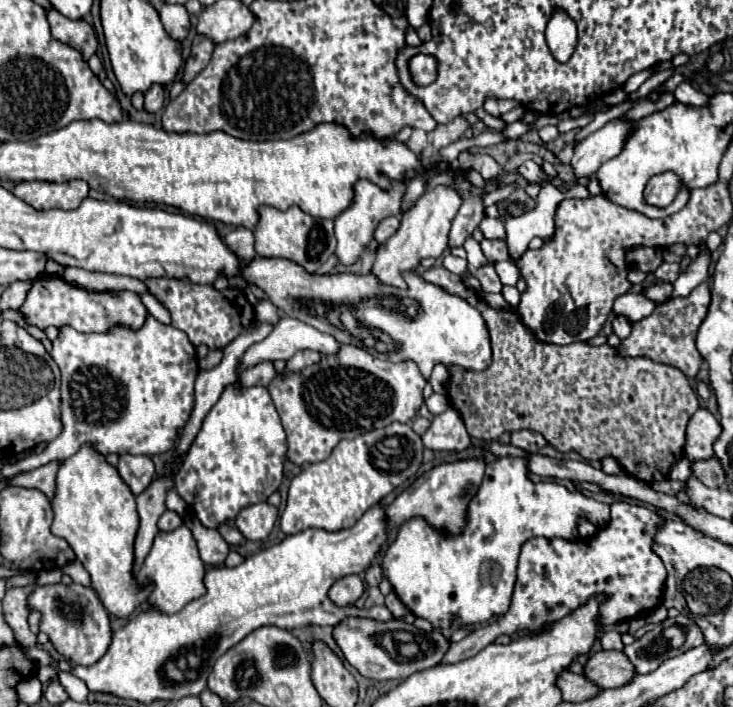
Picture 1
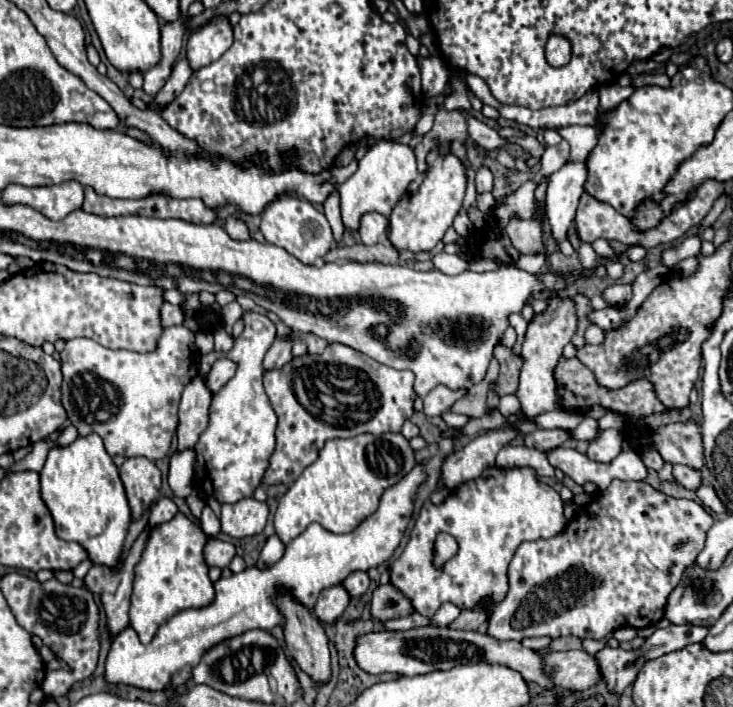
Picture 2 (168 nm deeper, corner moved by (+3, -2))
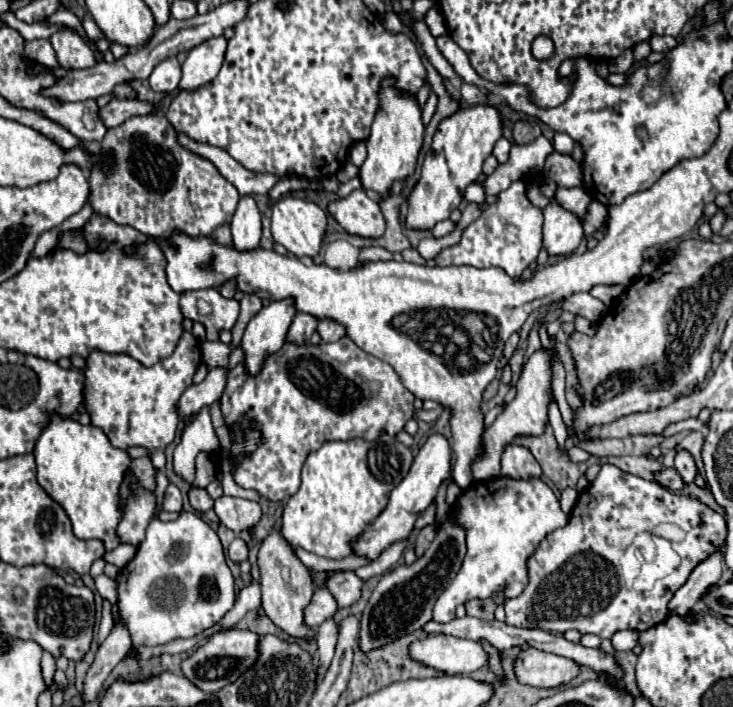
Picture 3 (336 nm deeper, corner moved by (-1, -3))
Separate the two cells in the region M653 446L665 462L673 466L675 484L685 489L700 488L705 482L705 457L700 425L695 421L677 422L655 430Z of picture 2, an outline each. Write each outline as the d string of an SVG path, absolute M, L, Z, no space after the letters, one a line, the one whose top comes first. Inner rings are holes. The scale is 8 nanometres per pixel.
M695 421L677 422L655 430L653 446L665 462L704 471L705 457L700 425Z
M673 465L672 474L675 484L693 491L699 489L700 484L705 482L705 479L702 479L702 474L705 475L704 471L692 469L691 467L686 467L686 465Z

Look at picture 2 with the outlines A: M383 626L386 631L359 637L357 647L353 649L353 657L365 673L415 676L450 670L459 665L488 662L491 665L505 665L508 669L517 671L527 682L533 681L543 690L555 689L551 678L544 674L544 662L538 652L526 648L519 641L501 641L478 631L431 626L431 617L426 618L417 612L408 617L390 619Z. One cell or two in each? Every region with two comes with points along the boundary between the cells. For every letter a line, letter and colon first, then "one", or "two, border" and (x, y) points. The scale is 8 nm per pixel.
A: two, border (430, 626), (419, 626), (407, 630), (387, 630)

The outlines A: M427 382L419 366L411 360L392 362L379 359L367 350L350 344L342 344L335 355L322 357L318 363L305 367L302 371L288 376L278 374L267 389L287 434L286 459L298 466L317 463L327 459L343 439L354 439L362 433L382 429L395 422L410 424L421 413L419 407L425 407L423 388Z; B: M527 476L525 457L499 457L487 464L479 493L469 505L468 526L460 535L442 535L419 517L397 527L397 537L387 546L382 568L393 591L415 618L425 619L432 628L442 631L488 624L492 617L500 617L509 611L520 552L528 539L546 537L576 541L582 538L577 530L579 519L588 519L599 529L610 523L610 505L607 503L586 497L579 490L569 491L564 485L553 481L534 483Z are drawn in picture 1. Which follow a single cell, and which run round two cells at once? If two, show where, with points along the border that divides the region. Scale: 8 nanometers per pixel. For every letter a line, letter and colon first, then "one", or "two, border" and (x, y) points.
A: one
B: one

